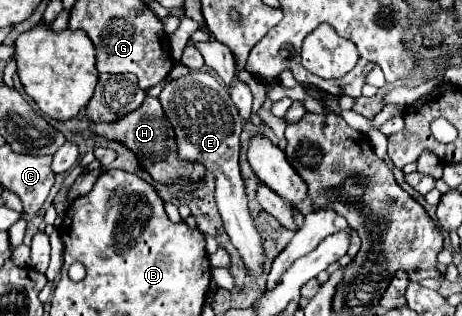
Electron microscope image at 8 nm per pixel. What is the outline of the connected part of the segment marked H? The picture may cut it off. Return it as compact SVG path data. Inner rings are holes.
M147 96L143 106L139 106L135 112L127 114L125 118L117 120L115 124L99 124L99 132L103 132L103 138L115 140L123 146L127 146L139 160L139 166L151 174L151 178L159 184L173 186L173 184L191 184L193 188L203 182L207 170L201 164L191 164L185 160L179 160L177 148L175 148L175 132L167 116L163 114L163 108L157 98Z

